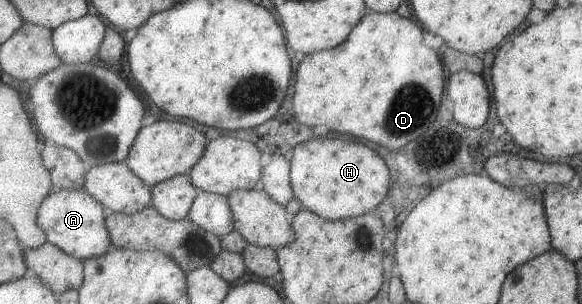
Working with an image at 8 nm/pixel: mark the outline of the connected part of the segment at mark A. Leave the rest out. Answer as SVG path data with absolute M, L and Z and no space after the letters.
M54 190L39 209L38 223L46 232L47 241L57 245L72 257L86 261L114 251L106 218L108 209L86 190Z

